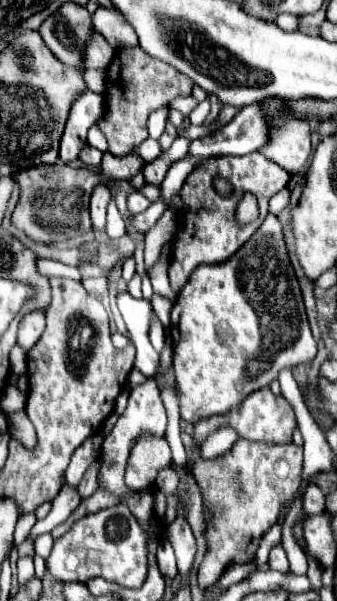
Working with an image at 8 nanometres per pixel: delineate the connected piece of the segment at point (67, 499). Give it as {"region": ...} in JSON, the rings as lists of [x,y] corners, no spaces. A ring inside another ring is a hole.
{"region":[[[65,485],[63,491],[57,495],[51,513],[49,513],[45,519],[41,519],[41,521],[35,523],[35,527],[33,527],[33,531],[31,531],[31,537],[37,537],[37,535],[41,535],[41,533],[49,533],[53,527],[65,523],[67,517],[79,507],[79,503],[81,503],[79,491],[77,491],[75,487]]]}

